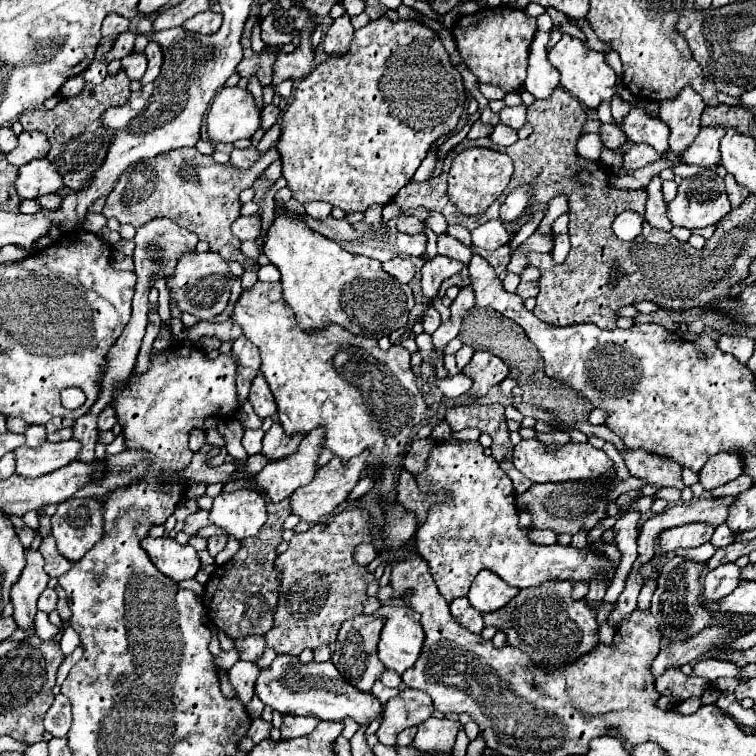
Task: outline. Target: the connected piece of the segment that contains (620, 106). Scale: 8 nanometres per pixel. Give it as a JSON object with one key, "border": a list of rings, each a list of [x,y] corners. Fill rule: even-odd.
{"border":[[[616,97],[612,101],[612,117],[614,117],[614,123],[622,129],[622,121],[626,119],[626,115],[630,113],[630,107],[624,107],[624,101],[620,101],[620,97]]]}

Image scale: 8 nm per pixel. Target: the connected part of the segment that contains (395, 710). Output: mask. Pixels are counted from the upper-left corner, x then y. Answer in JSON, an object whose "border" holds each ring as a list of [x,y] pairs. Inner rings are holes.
{"border":[[[404,689],[386,703],[380,729],[376,737],[384,745],[396,745],[396,737],[400,731],[408,727],[416,727],[432,715],[432,699],[424,691]]]}

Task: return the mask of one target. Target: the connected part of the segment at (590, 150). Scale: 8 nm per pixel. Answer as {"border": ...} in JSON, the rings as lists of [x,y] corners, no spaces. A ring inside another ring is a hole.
{"border":[[[598,133],[581,136],[576,145],[578,154],[592,161],[598,161],[600,159],[602,147],[603,145]]]}

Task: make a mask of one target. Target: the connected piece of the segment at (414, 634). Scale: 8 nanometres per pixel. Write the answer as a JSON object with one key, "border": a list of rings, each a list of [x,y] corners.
{"border":[[[386,605],[376,613],[384,619],[378,641],[378,657],[386,669],[402,675],[416,663],[422,649],[424,631],[420,625],[420,615],[404,605]]]}

